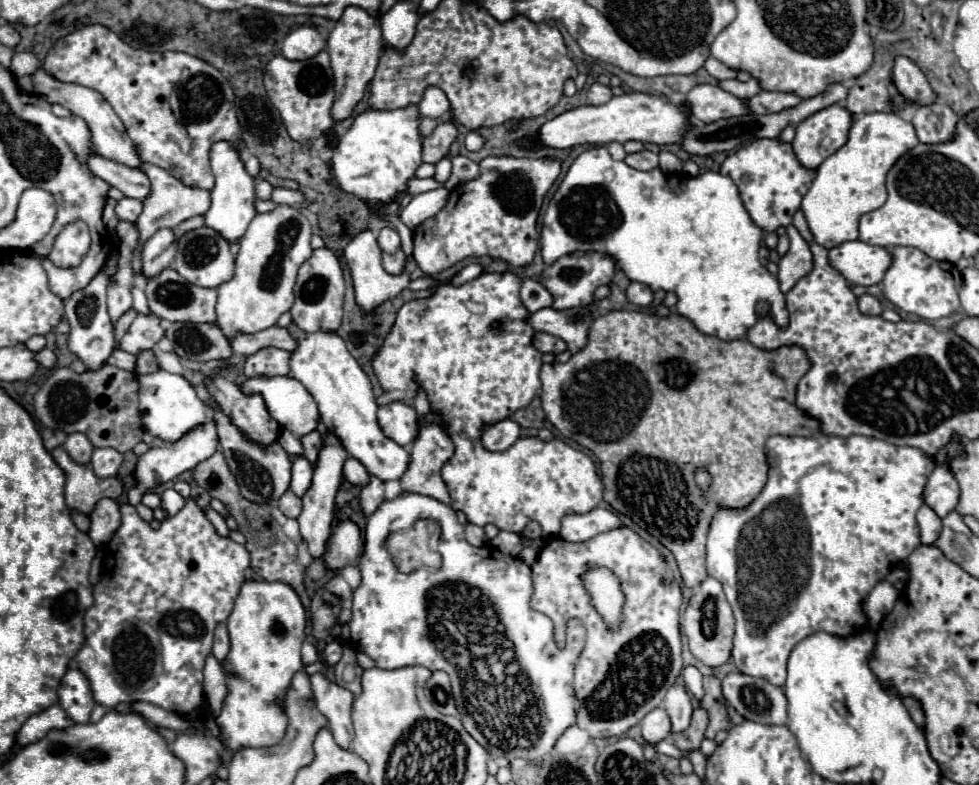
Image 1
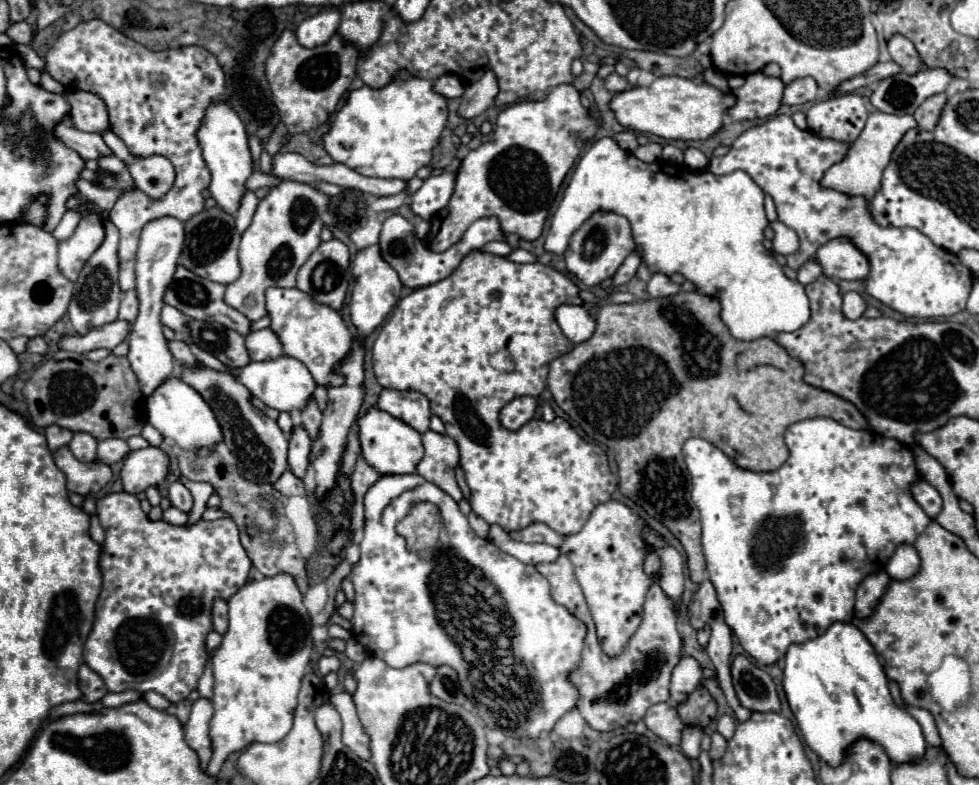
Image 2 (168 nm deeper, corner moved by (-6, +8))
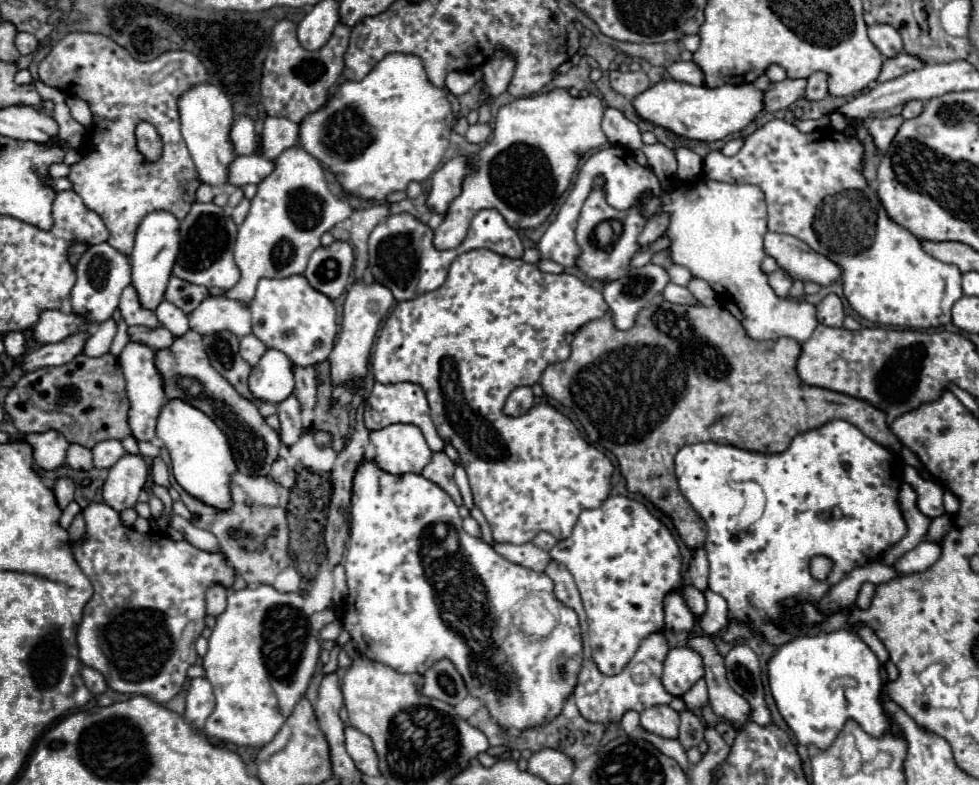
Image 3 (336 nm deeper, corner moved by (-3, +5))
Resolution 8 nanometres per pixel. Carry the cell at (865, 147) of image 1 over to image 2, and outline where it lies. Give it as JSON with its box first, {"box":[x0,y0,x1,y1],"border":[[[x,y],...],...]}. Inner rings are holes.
{"box":[820,112,916,202],"border":[[[872,112],[868,116],[868,122],[864,126],[864,130],[860,132],[860,136],[856,138],[856,142],[852,142],[852,146],[848,148],[846,156],[834,164],[832,168],[826,170],[826,174],[822,176],[820,184],[824,188],[832,188],[836,192],[842,192],[846,196],[862,196],[868,202],[874,198],[874,194],[880,190],[882,186],[882,172],[890,162],[890,156],[894,152],[894,148],[898,146],[898,142],[902,140],[902,136],[916,128],[916,120],[910,114],[904,116],[896,116],[896,114],[886,114],[886,112]]]}

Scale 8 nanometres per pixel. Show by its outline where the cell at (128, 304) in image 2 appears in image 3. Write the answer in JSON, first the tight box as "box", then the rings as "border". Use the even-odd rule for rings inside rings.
{"box":[119,285,159,329],"border":[[[127,285],[123,289],[119,309],[121,309],[121,315],[127,321],[127,325],[149,325],[151,329],[153,329],[153,325],[159,325],[155,313],[151,309],[145,309],[139,303],[139,297],[137,297],[137,291],[133,285]]]}

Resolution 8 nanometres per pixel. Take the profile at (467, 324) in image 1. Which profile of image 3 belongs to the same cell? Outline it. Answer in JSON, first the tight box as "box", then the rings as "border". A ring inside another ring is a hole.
{"box":[372,249,613,543],"border":[[[473,249],[469,253],[459,255],[451,263],[447,281],[439,289],[435,289],[431,293],[425,293],[425,295],[419,295],[413,301],[397,303],[395,309],[391,311],[391,315],[387,317],[383,329],[381,329],[379,339],[376,339],[372,352],[372,373],[375,381],[381,381],[385,385],[389,385],[393,381],[411,381],[411,383],[417,383],[425,391],[429,407],[431,407],[431,419],[435,423],[435,429],[445,441],[449,441],[457,449],[459,459],[463,461],[463,467],[465,467],[469,483],[471,483],[475,505],[481,509],[481,513],[485,515],[487,523],[491,525],[493,539],[497,543],[529,543],[541,531],[553,533],[557,539],[565,539],[573,531],[573,525],[575,525],[575,521],[577,521],[577,517],[579,517],[579,513],[583,509],[595,509],[609,497],[613,463],[601,451],[597,451],[593,445],[589,445],[581,437],[579,429],[571,423],[569,417],[565,417],[563,413],[553,409],[549,403],[541,403],[537,407],[531,407],[527,413],[523,413],[519,417],[507,417],[505,411],[503,411],[505,399],[509,397],[509,393],[513,389],[517,389],[521,385],[533,385],[535,381],[539,381],[539,377],[541,377],[541,373],[545,371],[547,365],[565,361],[569,357],[571,349],[569,349],[569,345],[565,341],[567,331],[575,333],[581,325],[585,325],[585,321],[603,317],[605,313],[607,313],[607,305],[605,305],[605,299],[601,297],[601,291],[585,285],[575,275],[569,275],[569,273],[561,273],[561,275],[543,273],[543,271],[537,269],[537,265],[525,263],[521,259],[501,257],[501,255],[497,255],[497,253],[493,253],[489,249]]]}

